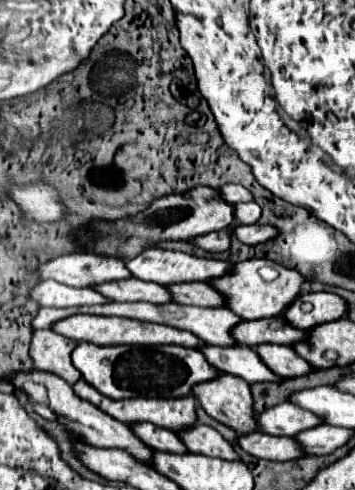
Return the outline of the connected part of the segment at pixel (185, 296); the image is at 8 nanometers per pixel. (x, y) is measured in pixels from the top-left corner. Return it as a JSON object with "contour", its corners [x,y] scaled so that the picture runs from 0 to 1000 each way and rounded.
{"contour":[[[527,578],[527,582],[476,582],[493,598],[493,614],[515,622],[555,627],[634,627],[634,606],[594,578]]]}

